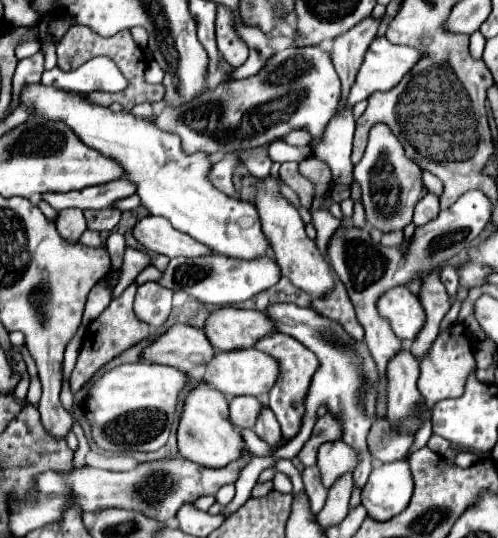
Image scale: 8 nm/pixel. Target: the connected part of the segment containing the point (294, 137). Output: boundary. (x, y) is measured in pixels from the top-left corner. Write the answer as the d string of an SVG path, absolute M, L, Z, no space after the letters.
M299 130L299 132L289 132L289 134L283 138L283 142L291 144L291 146L307 146L307 144L309 144L309 134L303 132L303 130Z

